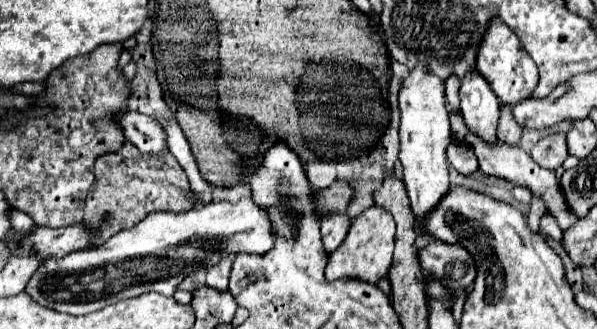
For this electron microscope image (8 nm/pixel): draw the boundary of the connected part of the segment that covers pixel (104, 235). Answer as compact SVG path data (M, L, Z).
M126 141L120 151L100 155L96 159L96 181L84 203L82 223L96 233L96 241L90 241L88 249L92 249L92 245L102 245L120 229L136 225L152 211L190 211L196 207L196 201L188 201L184 189L190 189L186 171L170 151L164 153L164 157L146 155Z

